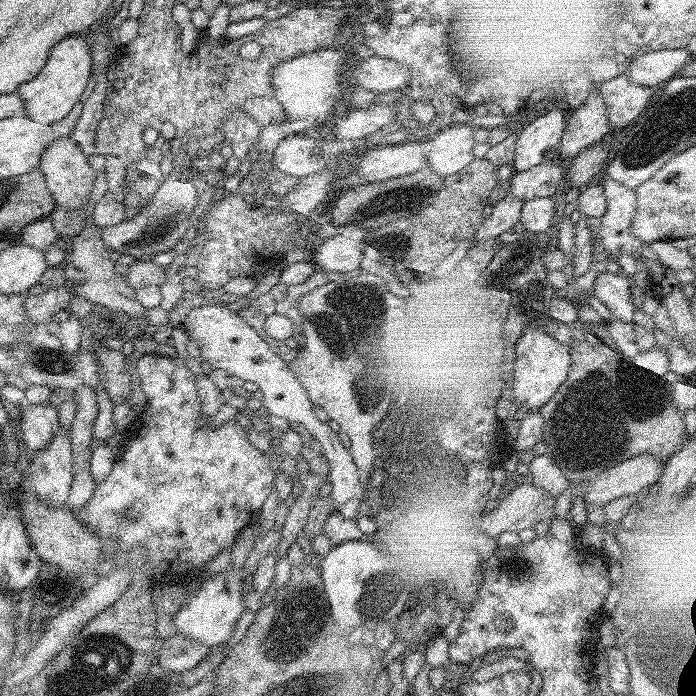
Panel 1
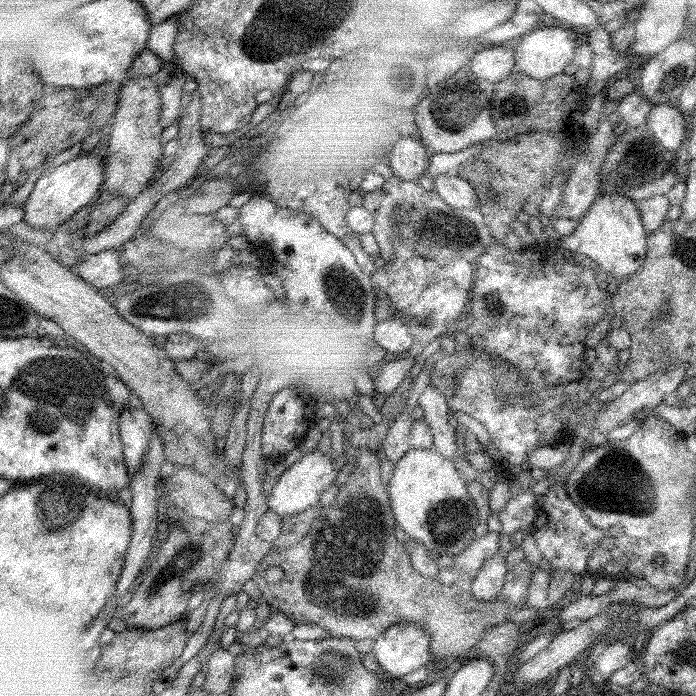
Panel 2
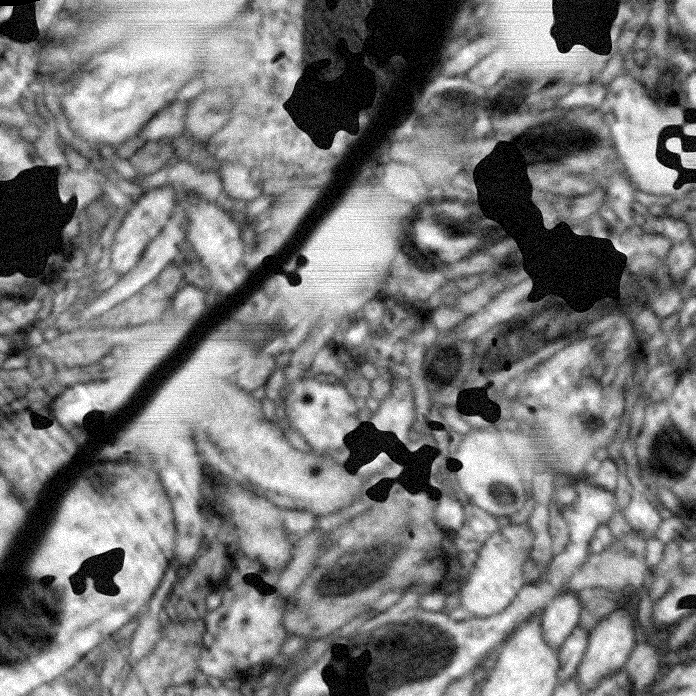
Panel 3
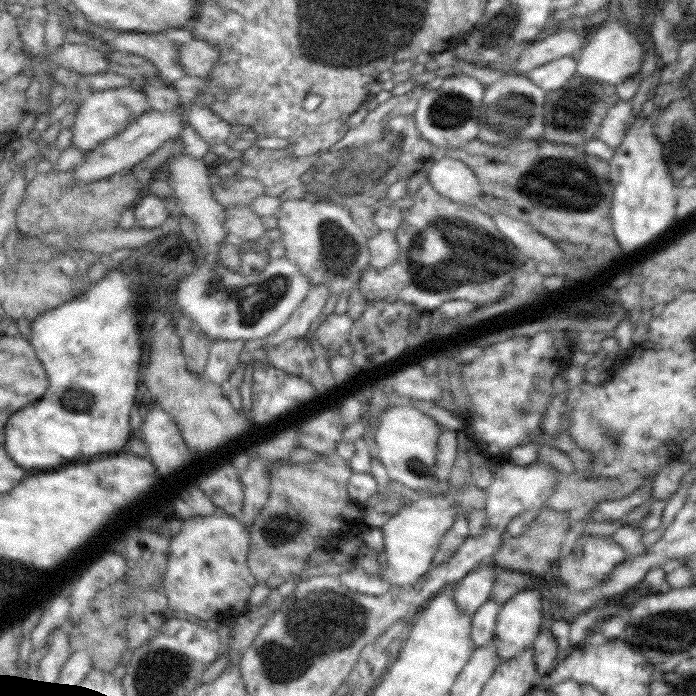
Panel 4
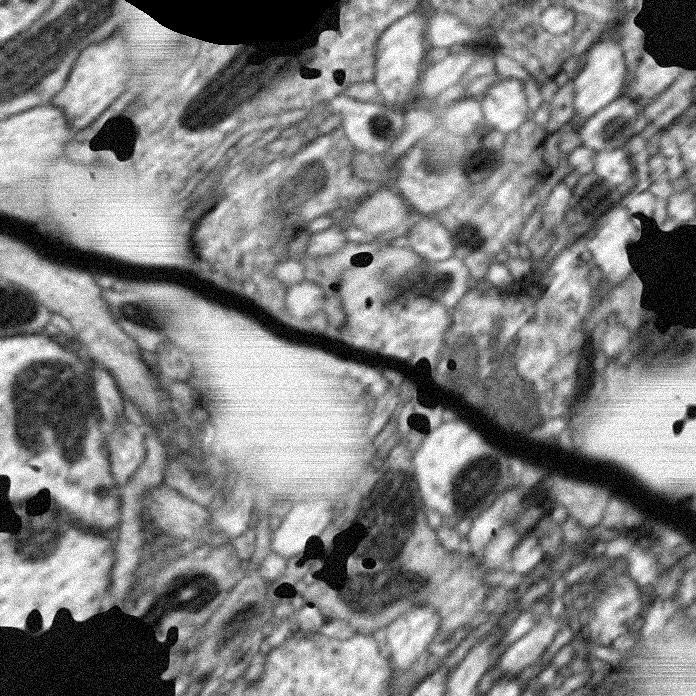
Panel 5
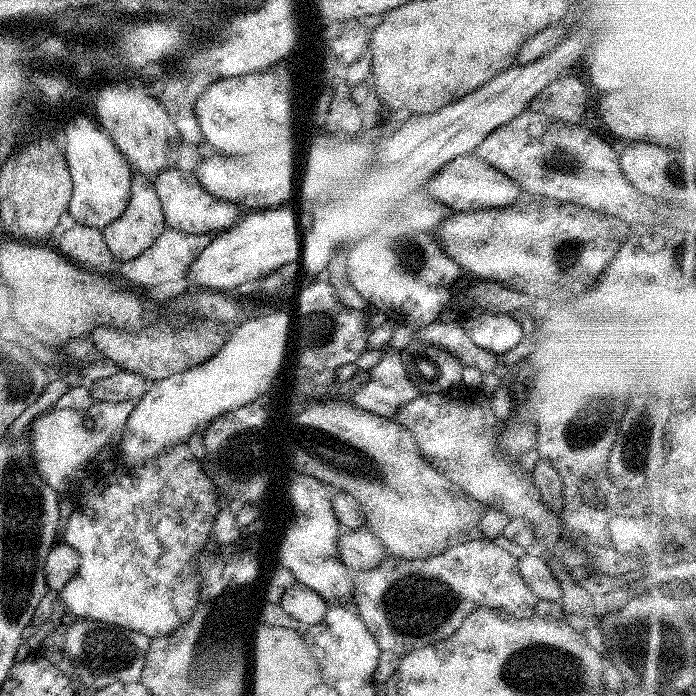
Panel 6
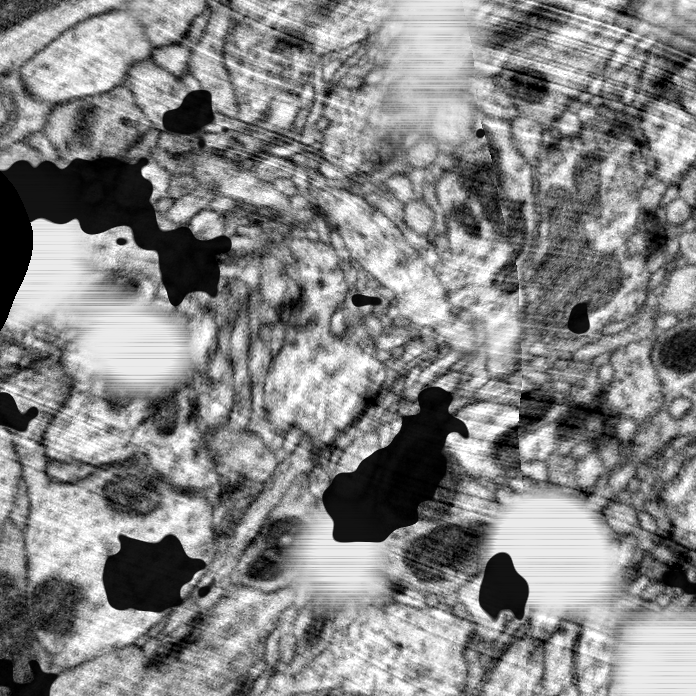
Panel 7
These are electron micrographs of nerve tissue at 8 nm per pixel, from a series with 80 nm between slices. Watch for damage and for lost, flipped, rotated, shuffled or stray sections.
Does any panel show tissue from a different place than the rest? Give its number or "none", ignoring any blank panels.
6

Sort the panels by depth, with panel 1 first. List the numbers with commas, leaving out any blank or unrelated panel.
1, 7, 5, 2, 3, 4

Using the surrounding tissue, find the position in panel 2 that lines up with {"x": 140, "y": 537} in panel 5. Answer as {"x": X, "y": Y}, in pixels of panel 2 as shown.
{"x": 148, "y": 506}

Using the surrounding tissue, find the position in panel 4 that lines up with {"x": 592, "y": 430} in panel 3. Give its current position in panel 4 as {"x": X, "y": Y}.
{"x": 524, "y": 416}

